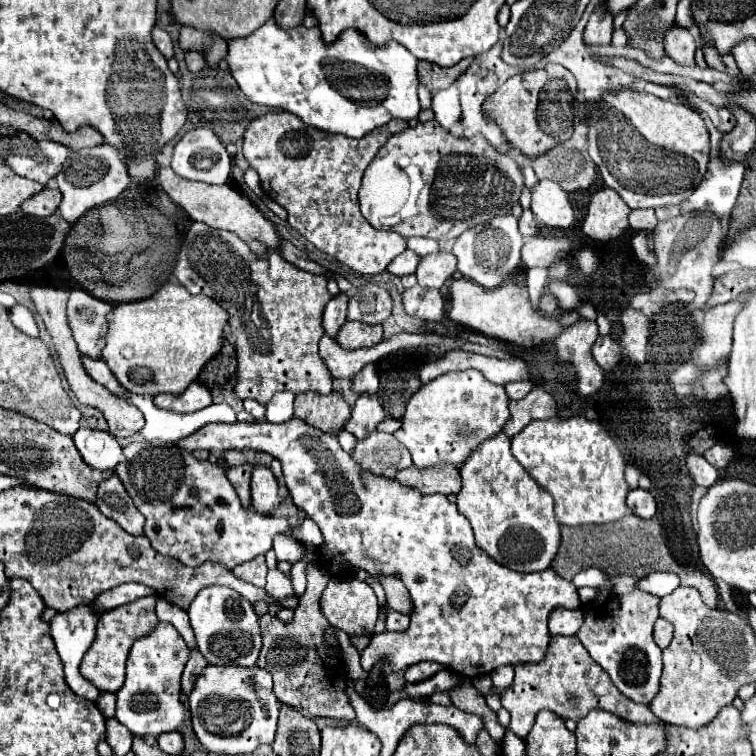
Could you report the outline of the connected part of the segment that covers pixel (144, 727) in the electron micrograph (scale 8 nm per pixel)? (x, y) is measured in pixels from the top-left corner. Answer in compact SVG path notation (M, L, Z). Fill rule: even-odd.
M160 622L156 630L134 642L126 662L126 682L118 690L116 718L134 736L160 736L178 730L184 722L184 706L180 702L180 676L188 660L188 646L172 624Z

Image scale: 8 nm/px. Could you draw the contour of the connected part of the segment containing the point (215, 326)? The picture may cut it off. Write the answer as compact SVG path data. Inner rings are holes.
M166 282L146 300L118 304L108 314L108 322L102 358L120 378L120 384L134 394L176 396L196 382L202 368L220 354L228 312L208 296L192 296L182 284Z

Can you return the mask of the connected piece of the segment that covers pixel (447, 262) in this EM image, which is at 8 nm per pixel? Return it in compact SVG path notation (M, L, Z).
M438 252L428 254L420 260L416 268L416 278L424 290L430 290L446 284L454 272L456 272L456 256L450 252Z

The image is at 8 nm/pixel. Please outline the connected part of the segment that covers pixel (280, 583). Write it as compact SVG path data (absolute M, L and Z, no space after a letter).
M278 568L268 572L268 582L266 582L266 592L274 598L284 598L284 596L292 596L292 584L290 578L286 574L282 574Z

